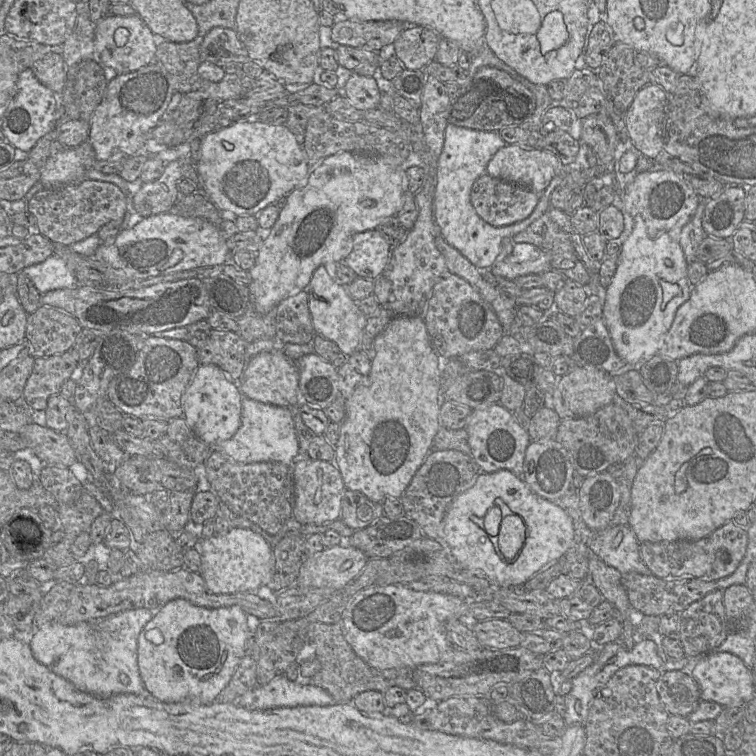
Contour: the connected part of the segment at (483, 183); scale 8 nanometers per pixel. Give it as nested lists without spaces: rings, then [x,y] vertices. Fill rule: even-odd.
[[[481,175],[471,189],[471,203],[481,219],[495,227],[515,224],[528,218],[539,194],[521,184]]]

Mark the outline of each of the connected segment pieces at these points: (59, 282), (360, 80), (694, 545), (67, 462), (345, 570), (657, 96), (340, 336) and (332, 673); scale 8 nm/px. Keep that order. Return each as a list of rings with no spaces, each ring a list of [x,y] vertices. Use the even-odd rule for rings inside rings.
[[[54,254],[39,264],[24,268],[22,272],[29,277],[41,295],[56,289],[78,286],[66,263]]]
[[[355,72],[349,77],[344,96],[359,110],[370,110],[380,106],[380,89],[374,77]]]
[[[731,520],[700,540],[643,542],[640,543],[639,552],[643,563],[655,577],[662,579],[694,577],[716,581],[735,572],[745,556],[747,544],[747,530]]]
[[[32,422],[19,433],[44,465],[70,468],[77,460],[65,433]]]
[[[336,545],[305,558],[296,583],[333,591],[345,587],[367,565],[368,557],[351,545]]]
[[[648,84],[636,94],[626,115],[626,129],[633,146],[651,160],[662,157],[666,104],[665,90],[658,85]]]
[[[321,265],[314,271],[306,291],[315,333],[336,343],[347,357],[359,351],[367,317],[361,312],[358,303],[351,299],[347,289],[336,283],[328,274],[326,267]]]
[[[311,623],[304,646],[310,644],[314,644],[315,658],[320,662],[320,669],[311,677],[310,684],[326,690],[336,703],[353,703],[358,694],[367,690],[377,690],[383,694],[388,690],[389,677],[383,675],[385,670],[370,666],[353,651],[344,637],[342,623]]]

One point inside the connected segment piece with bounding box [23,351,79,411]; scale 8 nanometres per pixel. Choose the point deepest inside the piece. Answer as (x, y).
(48, 374)

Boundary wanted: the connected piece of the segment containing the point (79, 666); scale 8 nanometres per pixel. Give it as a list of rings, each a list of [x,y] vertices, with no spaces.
[[[138,608],[75,625],[51,621],[35,630],[30,648],[37,661],[80,691],[98,697],[124,693],[149,695],[139,673],[137,644],[140,632],[155,613]]]

